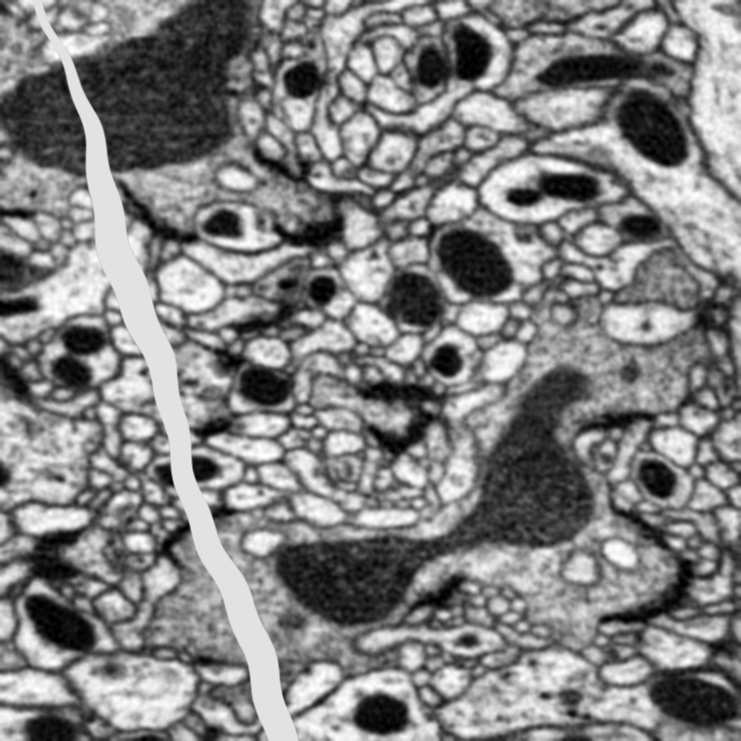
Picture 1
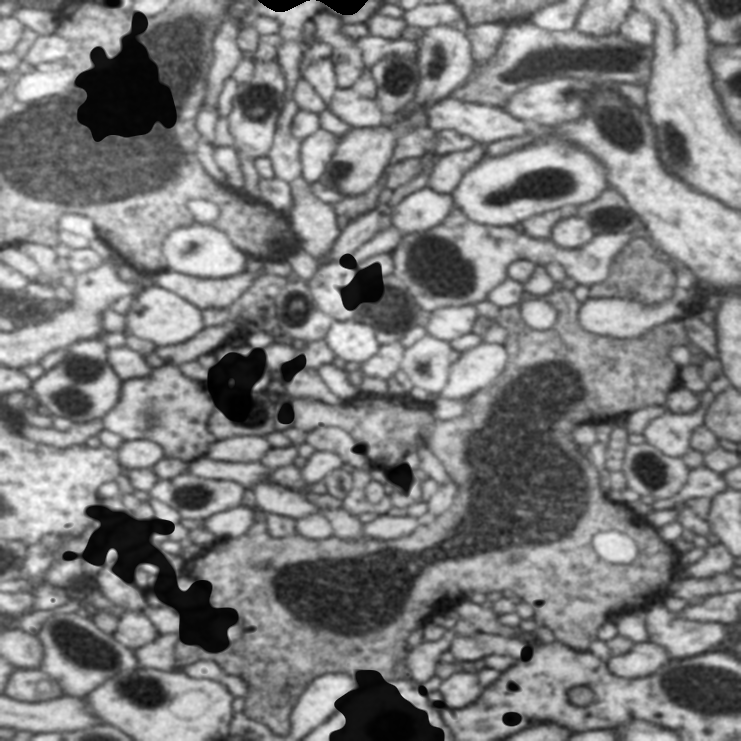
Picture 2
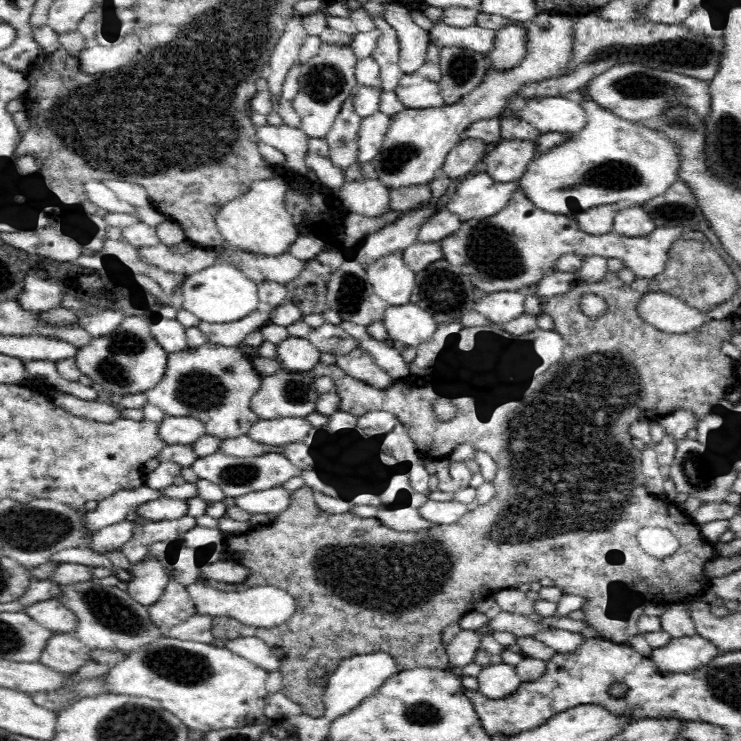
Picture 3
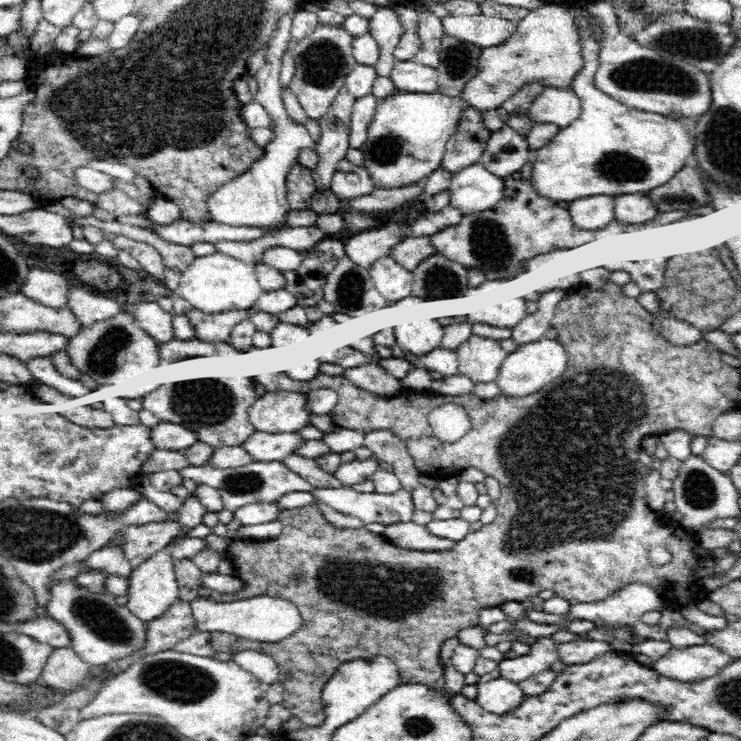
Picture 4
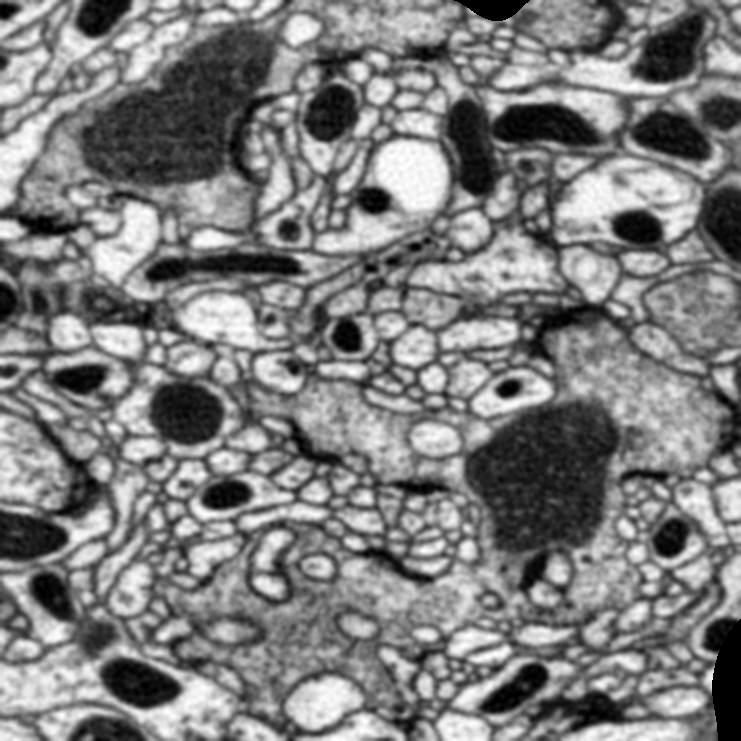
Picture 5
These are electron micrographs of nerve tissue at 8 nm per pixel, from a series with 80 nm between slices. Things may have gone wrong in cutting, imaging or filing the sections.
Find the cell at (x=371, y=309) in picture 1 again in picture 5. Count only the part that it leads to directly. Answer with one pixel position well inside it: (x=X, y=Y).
(x=417, y=348)

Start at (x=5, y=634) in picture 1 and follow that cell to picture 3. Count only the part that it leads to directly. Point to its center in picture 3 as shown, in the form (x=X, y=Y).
(x=52, y=614)

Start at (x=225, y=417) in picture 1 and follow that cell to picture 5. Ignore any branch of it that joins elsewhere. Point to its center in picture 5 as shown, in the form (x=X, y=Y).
(x=192, y=416)

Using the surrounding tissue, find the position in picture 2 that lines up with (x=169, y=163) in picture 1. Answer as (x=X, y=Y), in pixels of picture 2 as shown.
(x=134, y=195)

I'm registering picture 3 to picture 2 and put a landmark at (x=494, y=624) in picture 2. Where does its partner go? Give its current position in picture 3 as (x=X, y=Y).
(x=536, y=613)

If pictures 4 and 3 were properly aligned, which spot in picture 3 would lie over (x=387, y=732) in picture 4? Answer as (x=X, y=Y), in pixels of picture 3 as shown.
(x=385, y=722)

